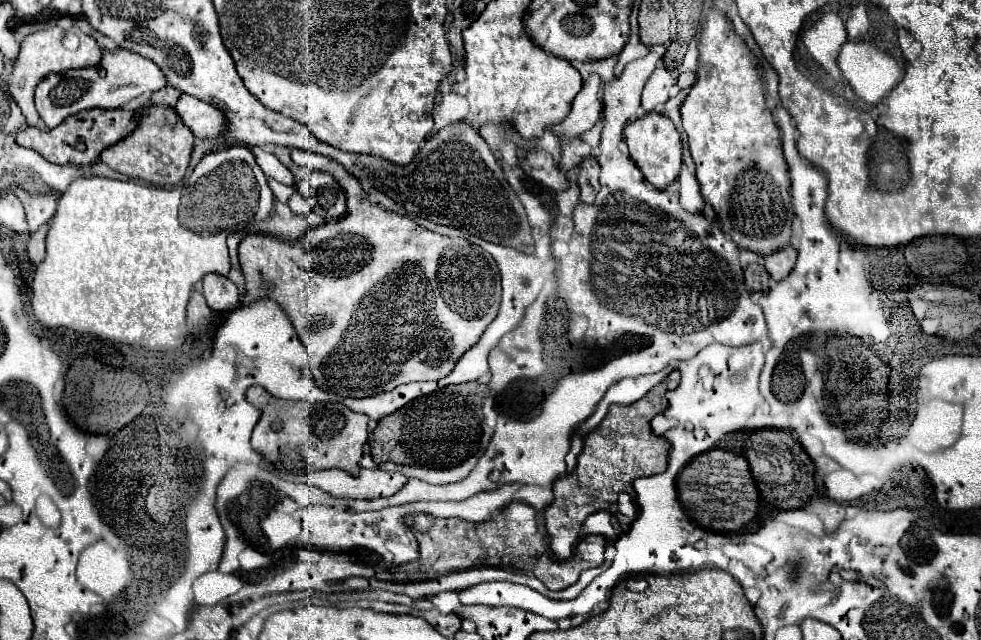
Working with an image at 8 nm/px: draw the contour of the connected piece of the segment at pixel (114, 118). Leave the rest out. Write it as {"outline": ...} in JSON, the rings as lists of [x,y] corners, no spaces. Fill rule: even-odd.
{"outline":[[[91,109],[91,111],[79,111],[77,115],[67,117],[59,127],[43,133],[37,127],[25,127],[15,135],[17,145],[21,147],[33,147],[37,149],[45,159],[53,163],[75,163],[85,165],[99,159],[99,153],[117,141],[125,139],[135,131],[139,125],[139,111],[125,111],[125,109]]]}

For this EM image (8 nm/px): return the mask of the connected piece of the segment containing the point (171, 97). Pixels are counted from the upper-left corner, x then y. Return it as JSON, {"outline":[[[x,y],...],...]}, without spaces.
{"outline":[[[165,87],[163,91],[155,91],[155,93],[151,95],[151,99],[147,101],[147,107],[149,107],[149,105],[167,105],[167,107],[175,107],[179,95],[181,95],[181,91],[177,91],[175,87]]]}

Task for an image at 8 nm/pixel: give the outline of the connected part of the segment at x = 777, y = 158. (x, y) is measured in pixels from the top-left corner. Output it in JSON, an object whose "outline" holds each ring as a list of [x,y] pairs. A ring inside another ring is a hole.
{"outline":[[[711,7],[699,37],[699,69],[697,81],[681,105],[683,129],[689,137],[689,151],[697,165],[697,179],[703,199],[715,209],[721,229],[745,249],[759,255],[775,251],[779,245],[791,241],[791,195],[787,165],[779,147],[779,129],[771,111],[765,105],[761,67],[757,57],[745,45],[743,37],[735,33],[733,23],[717,7]]]}

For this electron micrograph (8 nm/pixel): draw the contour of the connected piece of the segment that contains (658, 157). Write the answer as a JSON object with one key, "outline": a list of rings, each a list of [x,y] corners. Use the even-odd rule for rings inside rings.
{"outline":[[[647,113],[641,119],[625,125],[625,141],[629,145],[629,153],[637,167],[643,171],[645,179],[655,189],[665,189],[669,183],[673,183],[681,171],[681,137],[673,121],[661,113]]]}

